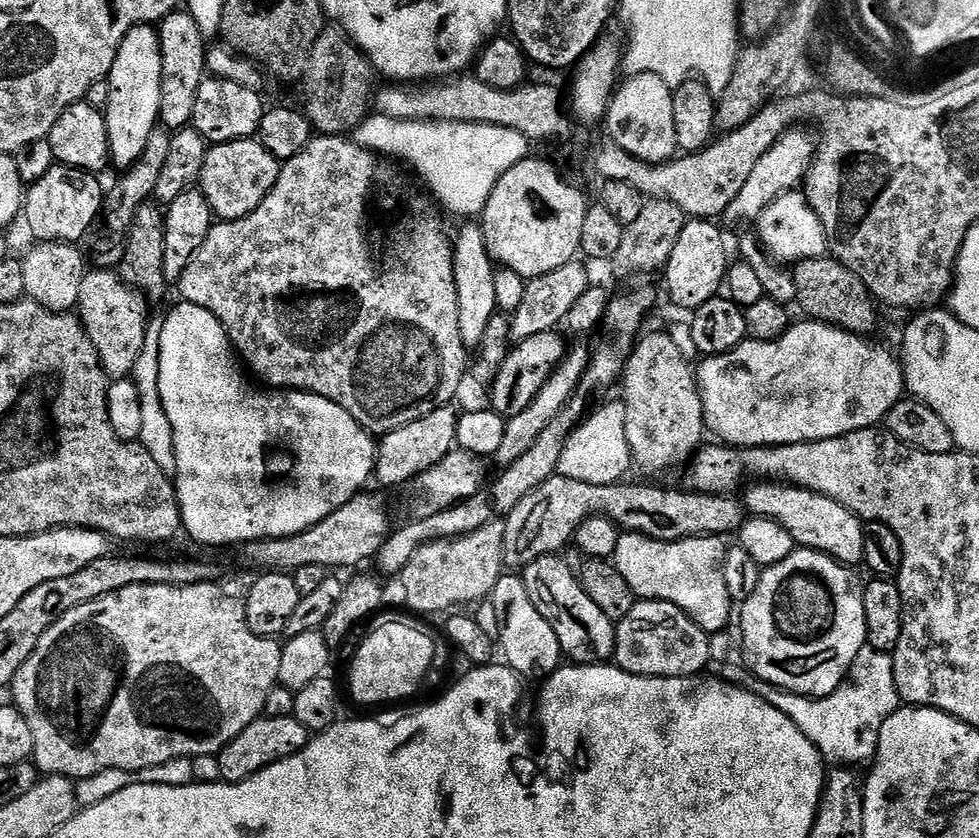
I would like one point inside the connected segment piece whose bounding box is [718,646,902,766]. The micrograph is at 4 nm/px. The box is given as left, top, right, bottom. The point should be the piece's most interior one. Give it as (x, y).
(845, 727)

